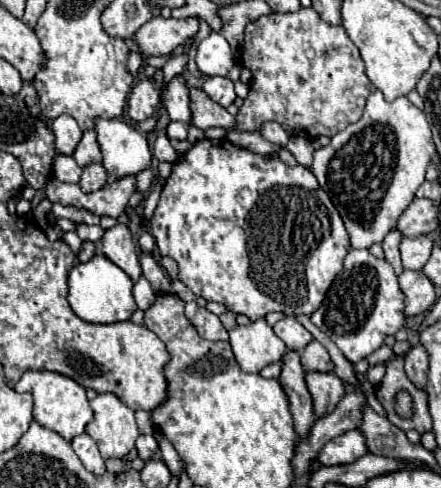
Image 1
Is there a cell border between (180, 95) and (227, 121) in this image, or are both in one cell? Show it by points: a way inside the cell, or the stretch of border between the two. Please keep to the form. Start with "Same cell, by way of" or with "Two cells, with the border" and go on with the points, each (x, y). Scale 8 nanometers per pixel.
Two cells, with the border (191, 88), (191, 122)

